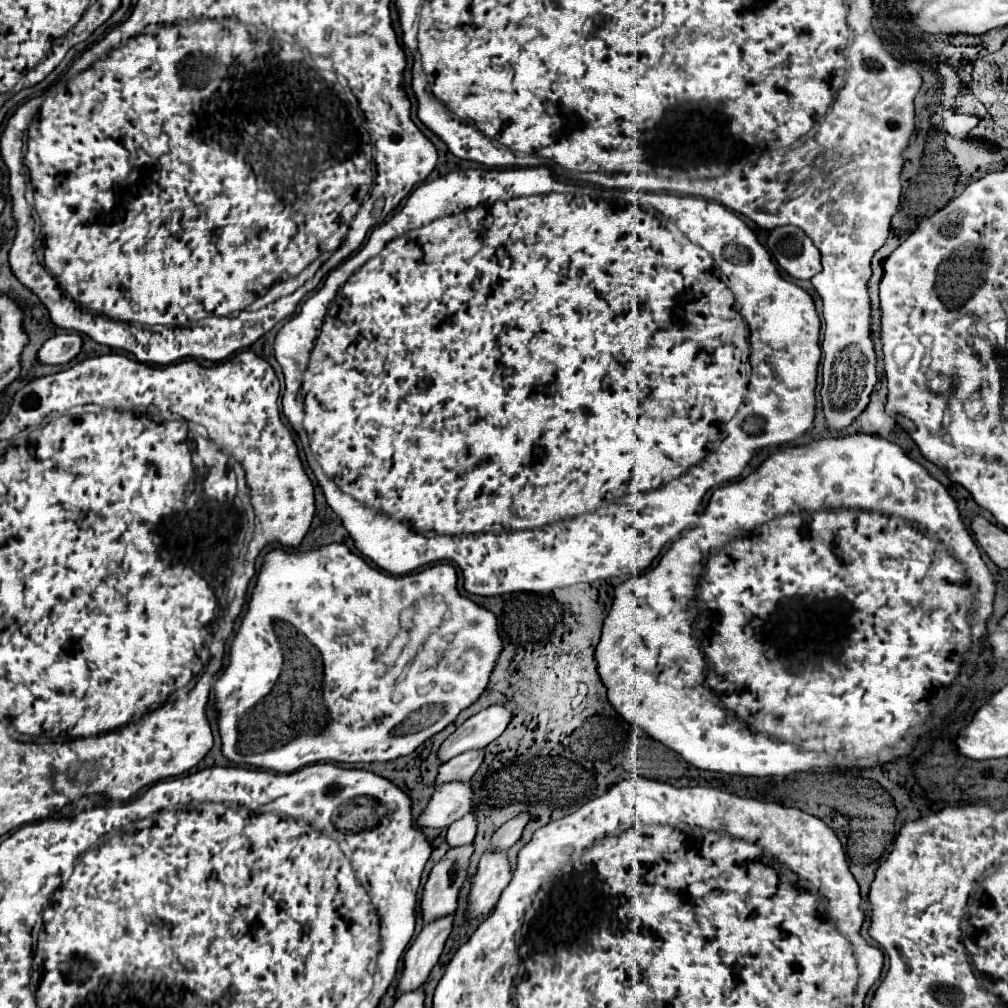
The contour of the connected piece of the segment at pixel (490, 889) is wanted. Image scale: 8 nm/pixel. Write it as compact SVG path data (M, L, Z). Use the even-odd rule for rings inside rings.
M484 852L478 864L478 872L472 878L470 892L468 892L468 908L466 908L466 920L478 918L488 914L494 904L498 902L502 890L508 886L512 874L508 866L506 854L494 854Z

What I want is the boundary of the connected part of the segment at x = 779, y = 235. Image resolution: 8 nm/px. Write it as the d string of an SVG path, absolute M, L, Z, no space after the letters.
M778 226L768 232L766 246L776 258L778 266L784 268L792 278L810 280L822 270L820 250L812 238L796 226Z

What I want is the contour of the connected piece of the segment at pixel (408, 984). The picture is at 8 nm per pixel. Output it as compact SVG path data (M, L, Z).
M452 916L436 920L422 928L422 932L418 934L418 938L412 942L412 946L404 956L404 968L396 984L396 998L400 994L418 990L426 982L430 970L434 968L434 964L442 954L450 928L452 928Z

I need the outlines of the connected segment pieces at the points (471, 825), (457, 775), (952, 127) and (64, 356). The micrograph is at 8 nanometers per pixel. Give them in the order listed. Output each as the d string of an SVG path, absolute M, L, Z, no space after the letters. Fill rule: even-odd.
M468 812L464 818L456 820L450 828L448 828L448 836L446 842L450 848L458 848L458 846L468 846L474 840L476 834L476 818L472 818L472 812Z
M472 750L460 754L458 758L448 760L446 764L440 766L438 776L434 780L434 788L440 788L446 782L468 782L472 774L478 770L482 758L484 758L484 750Z
M946 114L942 120L942 132L952 136L952 138L964 138L966 132L970 132L978 124L976 116L966 116L966 114Z
M78 334L54 336L42 344L42 348L38 350L38 360L50 366L68 364L80 352L80 346L82 346L82 338Z

